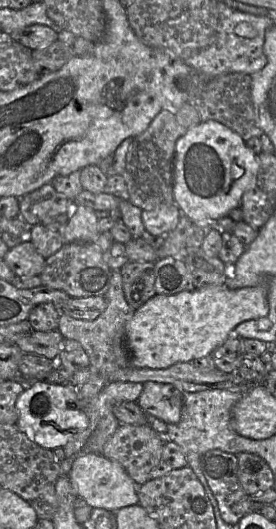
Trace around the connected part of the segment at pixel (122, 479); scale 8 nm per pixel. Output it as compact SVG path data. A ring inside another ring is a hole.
M84 452L77 455L71 467L69 479L77 497L86 501L92 508L116 512L121 508L139 503L139 486L120 464L99 453Z

